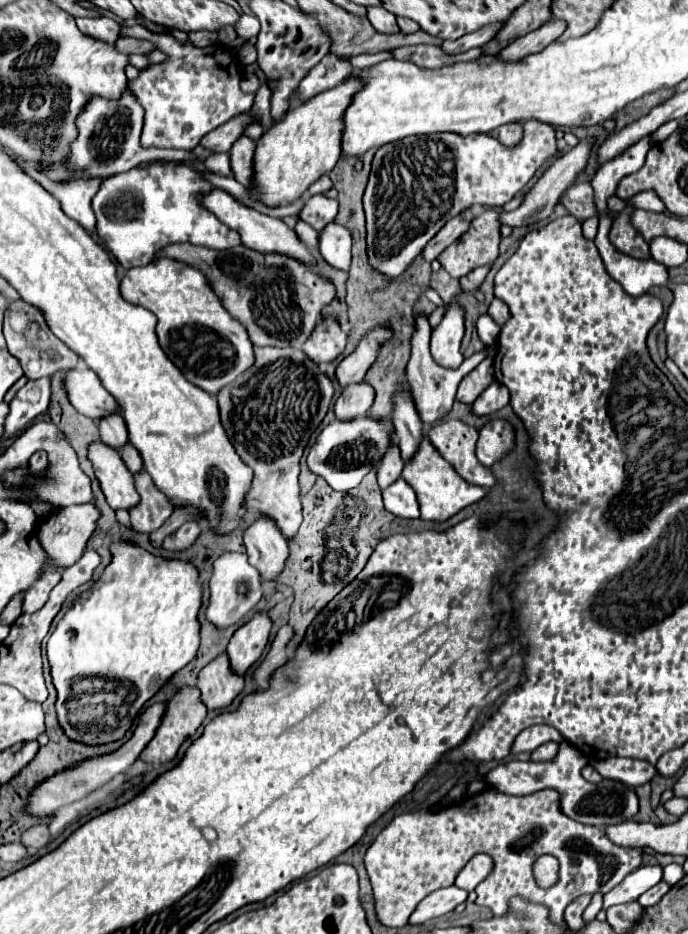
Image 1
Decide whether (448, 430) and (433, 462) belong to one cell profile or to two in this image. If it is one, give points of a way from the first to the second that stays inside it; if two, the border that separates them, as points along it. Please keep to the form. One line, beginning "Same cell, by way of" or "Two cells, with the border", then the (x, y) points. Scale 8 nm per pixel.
Two cells, with the border (425, 435), (429, 438), (429, 443), (432, 443), (432, 446), (437, 450), (437, 453), (445, 461), (451, 463), (453, 469), (465, 481), (488, 490)

